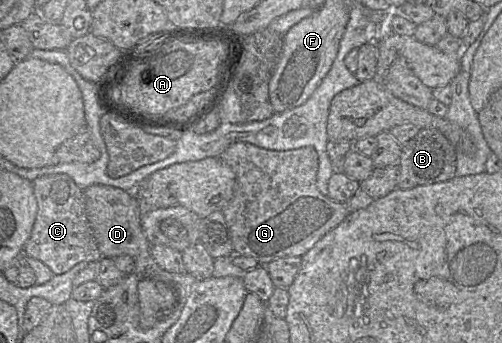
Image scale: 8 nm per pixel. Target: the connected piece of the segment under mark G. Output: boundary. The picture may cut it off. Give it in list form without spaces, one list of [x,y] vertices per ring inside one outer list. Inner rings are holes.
[[[237,142],[231,144],[219,157],[236,175],[234,195],[222,210],[235,255],[252,257],[259,265],[266,265],[283,257],[302,257],[322,236],[339,225],[349,214],[346,204],[333,201],[318,190],[316,181],[319,159],[314,147],[273,151],[250,143]]]

